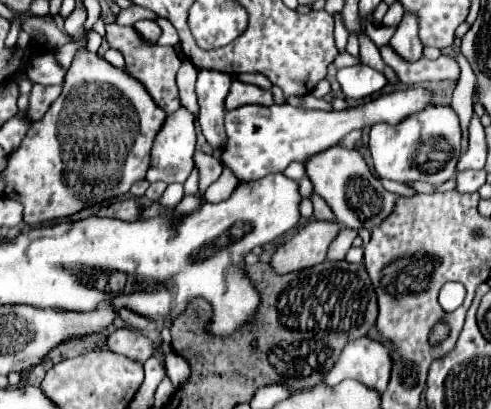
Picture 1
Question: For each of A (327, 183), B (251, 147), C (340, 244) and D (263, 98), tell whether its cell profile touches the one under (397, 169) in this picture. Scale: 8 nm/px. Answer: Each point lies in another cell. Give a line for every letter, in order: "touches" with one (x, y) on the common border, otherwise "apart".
A: touches (375, 174)
B: touches (402, 118)
C: apart
D: apart

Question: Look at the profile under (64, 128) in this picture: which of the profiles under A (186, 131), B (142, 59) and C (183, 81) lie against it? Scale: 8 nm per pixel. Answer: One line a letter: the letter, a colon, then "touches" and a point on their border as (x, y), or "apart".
A: touches (152, 145)
B: touches (146, 90)
C: apart

